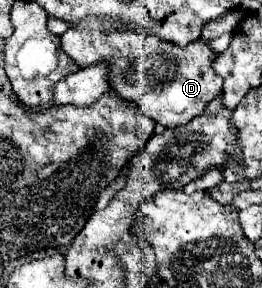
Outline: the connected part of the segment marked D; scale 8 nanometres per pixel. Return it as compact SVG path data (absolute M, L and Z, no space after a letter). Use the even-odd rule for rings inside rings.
M89 18L89 22L69 28L61 36L63 52L69 54L79 68L107 62L111 90L119 92L125 100L139 104L141 110L165 128L187 124L187 120L203 112L203 108L221 94L223 78L213 72L213 54L203 40L181 48L171 42L157 40L157 36L117 30L101 32L99 26L103 26L101 18Z

